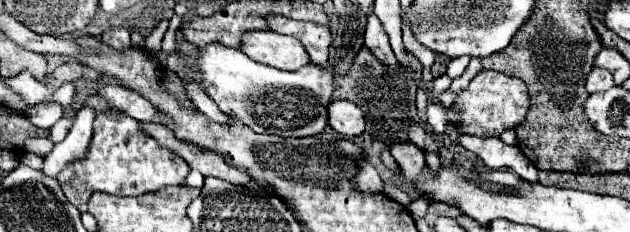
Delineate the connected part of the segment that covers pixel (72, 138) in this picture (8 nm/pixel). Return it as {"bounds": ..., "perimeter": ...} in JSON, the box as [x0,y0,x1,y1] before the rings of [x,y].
{"bounds":[41,105,94,177],"perimeter":[[[84,105],[82,111],[78,111],[78,119],[74,121],[74,127],[68,133],[68,139],[54,145],[54,149],[45,156],[41,171],[50,177],[56,177],[64,165],[82,159],[88,143],[92,139],[92,121],[94,121],[94,109]]]}

